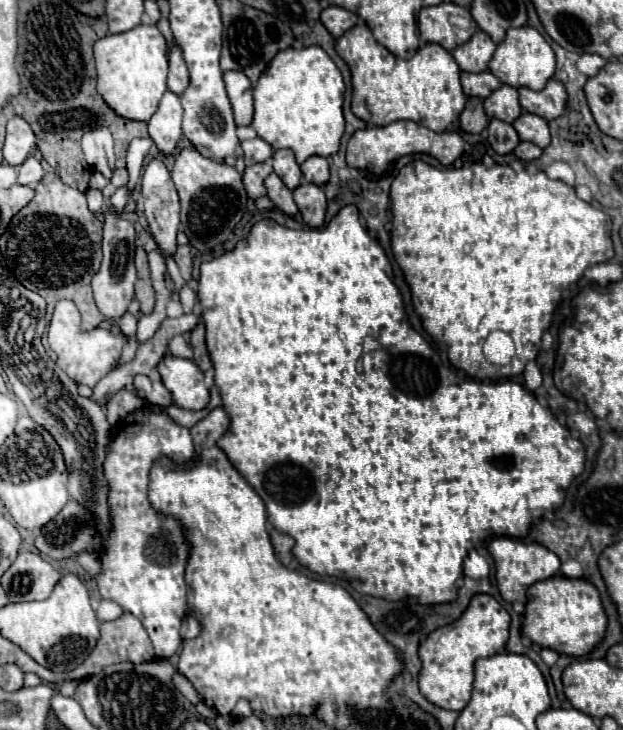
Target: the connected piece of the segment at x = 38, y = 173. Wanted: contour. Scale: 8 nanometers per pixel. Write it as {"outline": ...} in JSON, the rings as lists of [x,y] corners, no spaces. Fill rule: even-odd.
{"outline":[[[27,157],[21,165],[19,165],[19,183],[27,185],[27,187],[35,187],[41,179],[43,179],[45,171],[41,167],[41,163],[35,157]]]}

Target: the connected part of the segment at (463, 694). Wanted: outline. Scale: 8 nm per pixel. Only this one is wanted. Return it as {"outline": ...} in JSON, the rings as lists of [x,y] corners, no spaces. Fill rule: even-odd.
{"outline":[[[473,595],[469,607],[465,609],[465,613],[457,621],[445,625],[445,627],[435,629],[433,633],[427,635],[423,645],[419,645],[419,659],[421,659],[419,689],[421,689],[421,693],[437,707],[461,711],[469,703],[469,699],[471,699],[473,663],[479,657],[491,657],[491,655],[497,655],[497,653],[505,651],[505,643],[509,639],[509,621],[511,621],[509,613],[491,595]]]}

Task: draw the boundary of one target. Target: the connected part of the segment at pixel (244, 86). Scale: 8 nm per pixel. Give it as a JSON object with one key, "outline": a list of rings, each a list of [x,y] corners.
{"outline":[[[227,71],[223,75],[227,85],[227,95],[233,105],[235,123],[237,125],[251,125],[253,121],[253,87],[245,73]]]}

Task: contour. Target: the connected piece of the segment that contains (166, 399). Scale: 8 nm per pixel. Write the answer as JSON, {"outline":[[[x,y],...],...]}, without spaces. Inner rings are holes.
{"outline":[[[135,375],[133,377],[133,389],[139,391],[139,393],[143,391],[145,399],[153,405],[173,405],[169,391],[159,381],[153,381],[147,375]]]}

